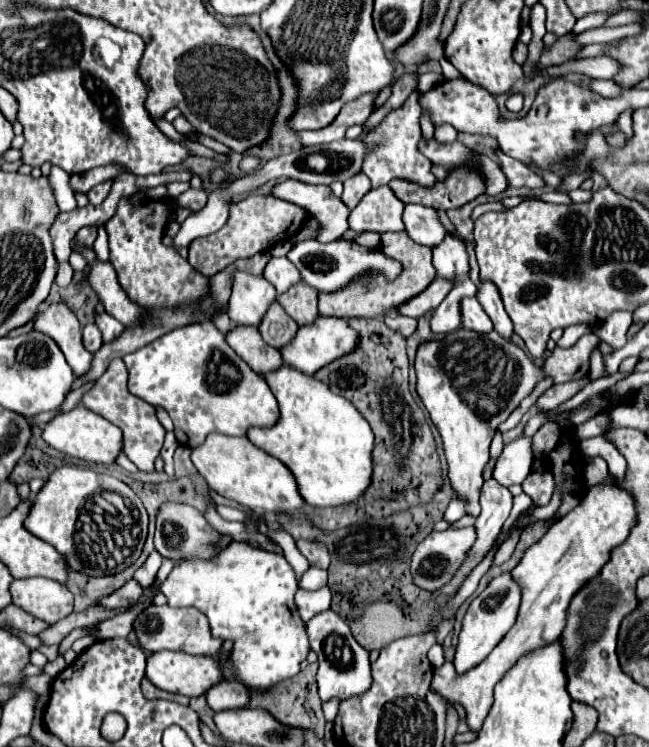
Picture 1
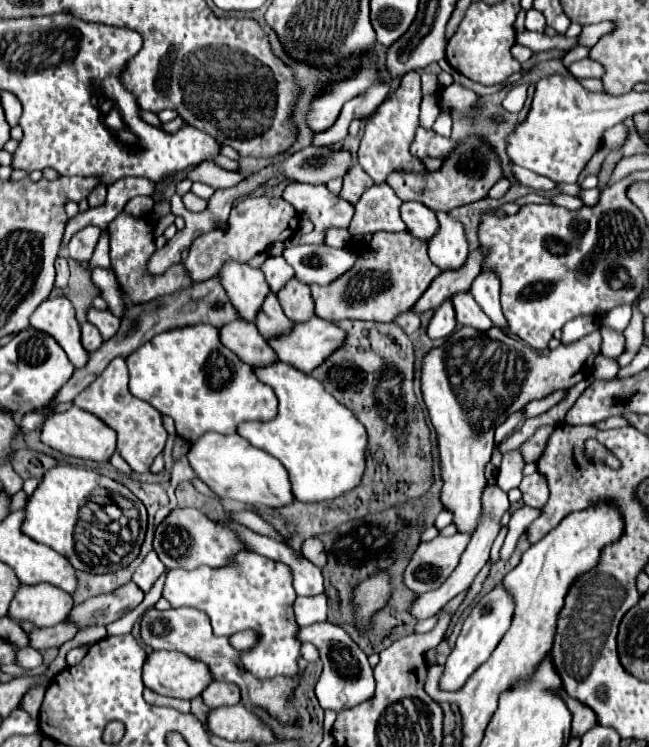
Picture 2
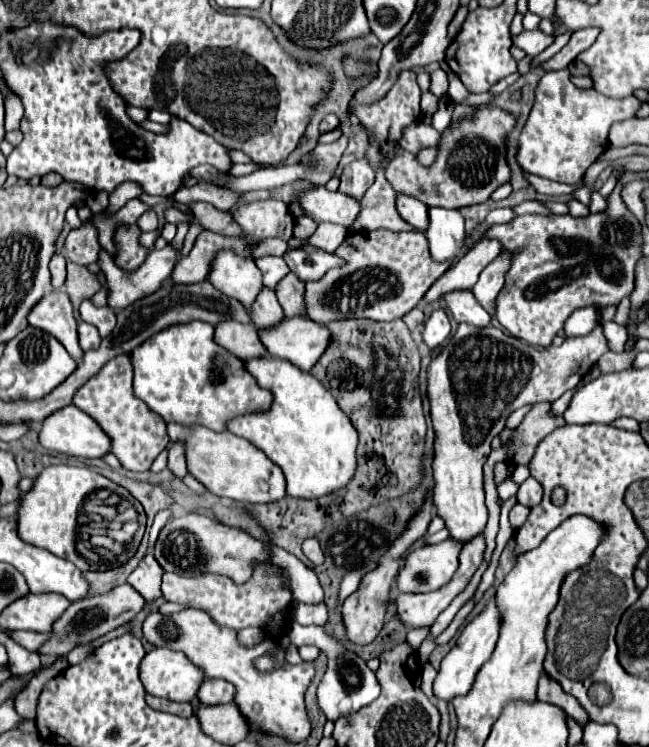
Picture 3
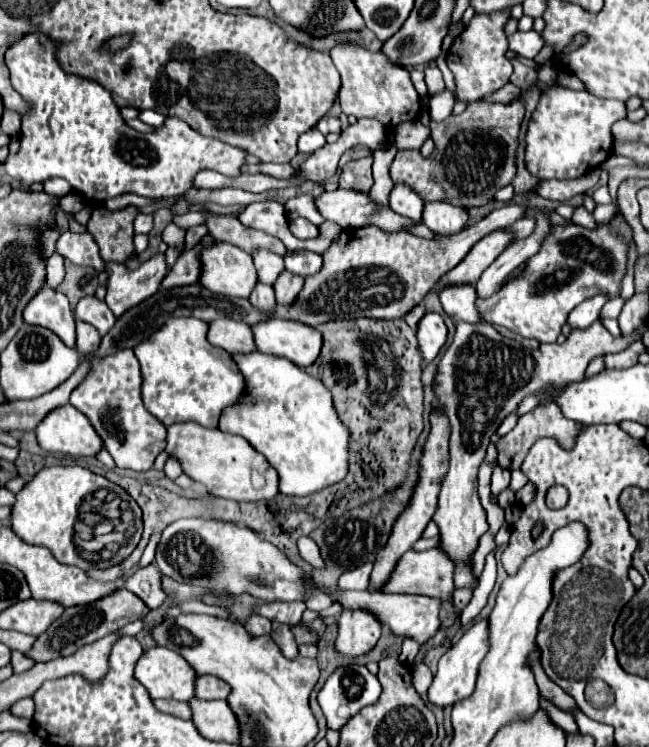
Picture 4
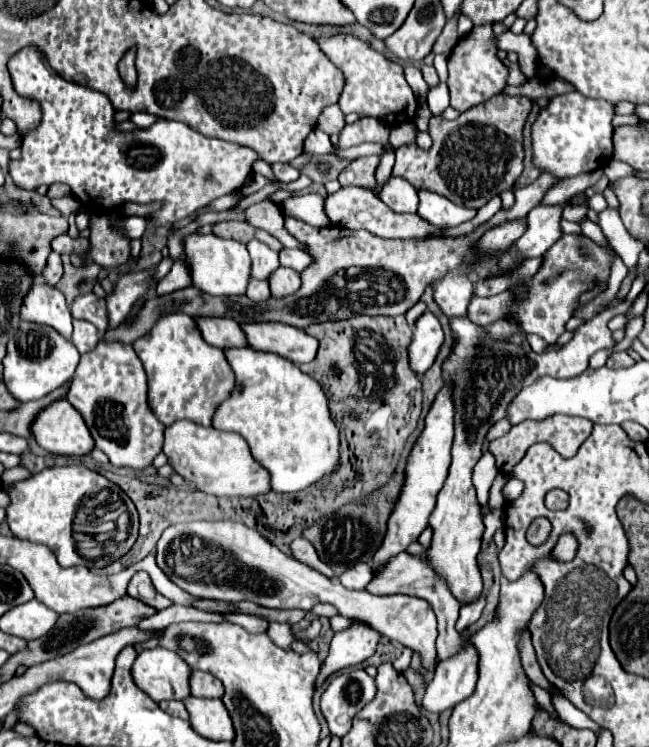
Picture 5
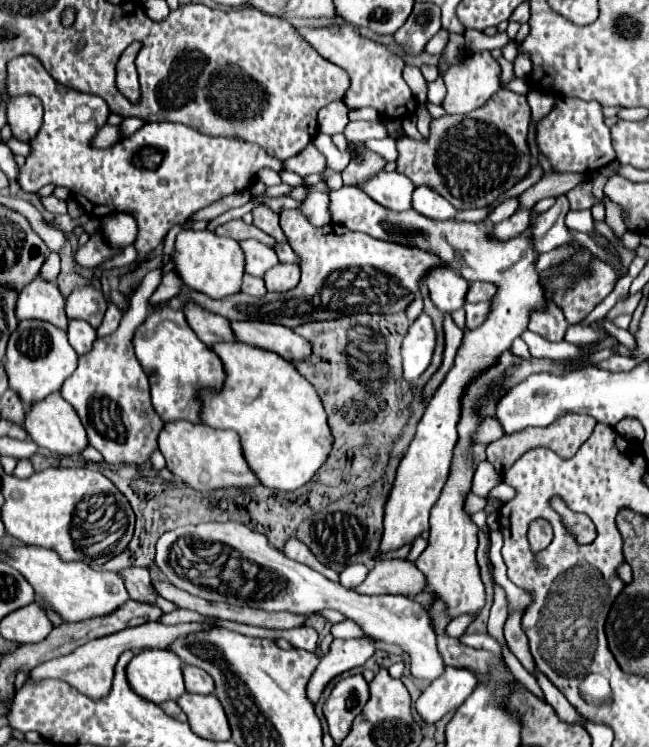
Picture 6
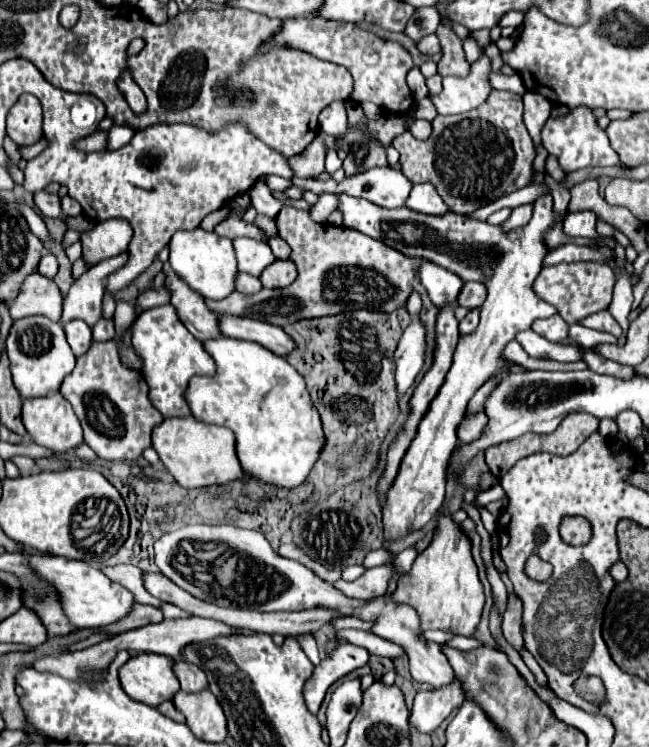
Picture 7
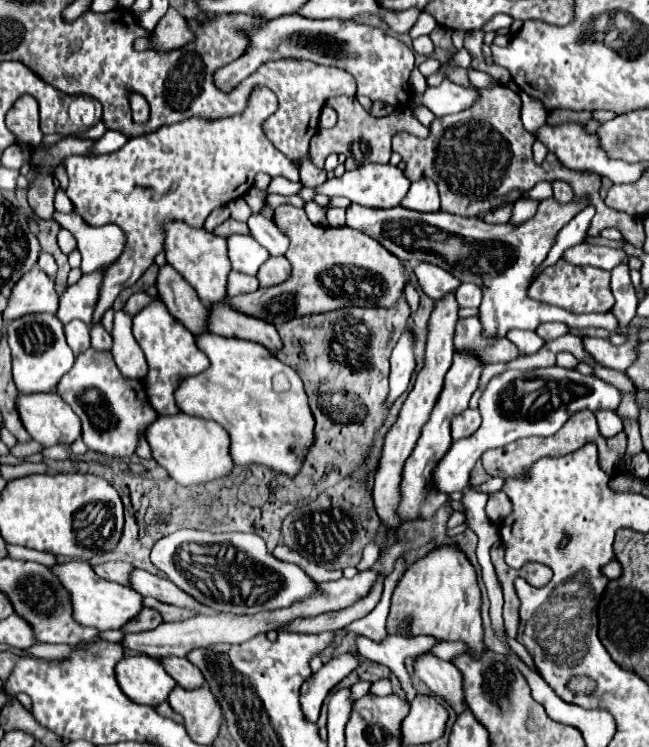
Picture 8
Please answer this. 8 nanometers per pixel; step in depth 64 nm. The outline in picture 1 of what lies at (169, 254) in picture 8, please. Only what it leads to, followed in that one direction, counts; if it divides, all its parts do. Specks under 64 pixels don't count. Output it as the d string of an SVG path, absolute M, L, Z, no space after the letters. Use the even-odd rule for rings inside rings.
M236 270L228 302L228 316L234 324L258 326L272 300L276 300L276 290L264 276Z

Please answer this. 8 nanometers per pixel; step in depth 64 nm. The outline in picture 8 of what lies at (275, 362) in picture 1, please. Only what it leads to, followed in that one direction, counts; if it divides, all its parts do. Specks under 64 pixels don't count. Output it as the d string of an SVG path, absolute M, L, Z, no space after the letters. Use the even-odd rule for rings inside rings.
M170 264L160 266L156 278L156 290L158 298L168 308L168 312L178 322L182 322L192 334L206 332L208 308L202 306L194 288L188 286Z

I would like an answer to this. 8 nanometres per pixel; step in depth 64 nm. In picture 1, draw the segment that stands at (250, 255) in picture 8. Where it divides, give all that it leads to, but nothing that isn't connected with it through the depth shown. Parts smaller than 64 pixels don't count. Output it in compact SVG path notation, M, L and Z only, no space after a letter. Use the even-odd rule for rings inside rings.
M284 256L284 258L270 258L264 268L264 278L276 288L276 292L286 292L288 286L300 282L300 272L296 272L296 266Z

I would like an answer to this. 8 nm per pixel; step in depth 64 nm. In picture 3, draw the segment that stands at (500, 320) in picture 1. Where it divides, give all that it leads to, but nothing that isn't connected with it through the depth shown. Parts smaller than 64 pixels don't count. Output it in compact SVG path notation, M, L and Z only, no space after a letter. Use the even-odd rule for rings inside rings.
M504 252L504 254L498 254L496 260L492 260L480 274L480 280L476 282L476 286L472 288L476 300L482 304L482 308L492 314L492 304L496 302L496 296L498 292L502 290L504 286L504 276L506 272L510 270L512 266L512 254L510 252Z

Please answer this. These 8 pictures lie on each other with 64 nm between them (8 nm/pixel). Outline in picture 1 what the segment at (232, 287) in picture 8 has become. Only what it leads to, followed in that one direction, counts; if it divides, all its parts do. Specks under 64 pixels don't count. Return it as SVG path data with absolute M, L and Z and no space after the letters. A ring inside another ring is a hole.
M272 302L258 326L262 338L266 344L280 348L282 344L288 344L296 332L298 332L298 324L284 312L284 308L280 308L278 302ZM280 332L280 334L276 334Z

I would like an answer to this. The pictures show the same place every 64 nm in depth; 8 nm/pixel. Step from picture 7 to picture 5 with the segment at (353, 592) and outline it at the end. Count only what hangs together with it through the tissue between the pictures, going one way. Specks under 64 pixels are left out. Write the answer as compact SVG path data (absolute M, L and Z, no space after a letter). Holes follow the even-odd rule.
M406 552L392 556L392 560L388 560L384 566L380 566L374 572L366 590L372 594L408 594L408 596L426 600L432 606L436 620L438 620L438 640L436 640L438 660L446 660L462 650L464 638L454 630L460 604L456 604L456 600L452 600L452 594L448 592L448 588L444 588L444 580L436 580L436 574L428 568L428 564L424 564L424 560L420 556L410 556Z

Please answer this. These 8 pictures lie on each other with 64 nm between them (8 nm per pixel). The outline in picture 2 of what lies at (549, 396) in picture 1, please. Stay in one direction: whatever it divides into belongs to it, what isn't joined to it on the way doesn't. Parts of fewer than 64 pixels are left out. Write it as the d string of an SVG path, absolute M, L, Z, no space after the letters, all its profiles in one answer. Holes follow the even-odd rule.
M554 392L554 396L550 396L550 398L528 402L528 404L524 406L524 410L522 410L524 418L532 418L532 416L538 416L538 414L550 410L554 404L558 404L558 402L564 398L564 394L566 394L566 392Z

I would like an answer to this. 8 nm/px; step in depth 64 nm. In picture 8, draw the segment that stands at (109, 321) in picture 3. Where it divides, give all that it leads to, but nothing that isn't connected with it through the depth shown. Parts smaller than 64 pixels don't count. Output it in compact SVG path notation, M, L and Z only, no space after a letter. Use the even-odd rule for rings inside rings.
M98 268L92 274L82 276L74 286L68 286L60 294L60 306L58 306L56 316L62 320L62 324L68 324L74 318L86 324L92 322L96 296L100 292L100 280L102 280L102 268Z

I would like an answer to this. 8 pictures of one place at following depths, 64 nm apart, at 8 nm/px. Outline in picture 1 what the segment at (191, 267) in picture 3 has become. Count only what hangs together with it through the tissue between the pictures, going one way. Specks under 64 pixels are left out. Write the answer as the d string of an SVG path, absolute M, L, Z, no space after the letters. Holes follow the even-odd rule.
M262 194L246 196L244 200L230 204L230 218L224 224L224 228L220 228L218 232L206 238L196 238L192 242L188 262L196 272L210 278L240 258L250 258L258 252L266 252L270 242L276 244L278 240L292 240L306 220L308 220L308 212L280 198L262 196Z

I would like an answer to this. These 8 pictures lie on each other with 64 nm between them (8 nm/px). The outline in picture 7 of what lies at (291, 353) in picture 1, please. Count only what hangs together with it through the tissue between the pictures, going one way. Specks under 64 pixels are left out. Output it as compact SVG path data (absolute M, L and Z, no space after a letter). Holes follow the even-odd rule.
M218 316L218 326L222 336L256 342L278 356L286 356L290 348L296 348L292 338L282 328L264 324L262 320L250 320L246 316Z

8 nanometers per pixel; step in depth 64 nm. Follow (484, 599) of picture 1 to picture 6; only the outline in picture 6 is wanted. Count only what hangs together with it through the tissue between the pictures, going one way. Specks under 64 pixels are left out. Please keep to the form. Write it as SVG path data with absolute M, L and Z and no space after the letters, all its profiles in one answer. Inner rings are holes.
M446 666L444 676L434 680L416 700L414 708L424 724L436 724L448 712L454 712L476 688L476 676L468 670Z

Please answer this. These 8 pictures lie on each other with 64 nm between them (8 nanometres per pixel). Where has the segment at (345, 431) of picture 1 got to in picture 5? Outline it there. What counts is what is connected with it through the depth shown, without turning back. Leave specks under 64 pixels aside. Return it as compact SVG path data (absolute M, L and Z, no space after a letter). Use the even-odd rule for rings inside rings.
M224 348L224 356L236 376L236 388L216 408L212 426L218 430L238 432L250 446L254 460L270 474L270 488L274 492L300 492L320 478L332 474L338 464L340 436L328 412L328 400L316 382L298 370L296 364L270 352L256 352L254 348Z

